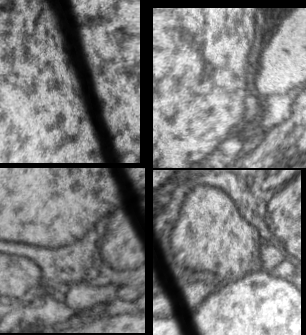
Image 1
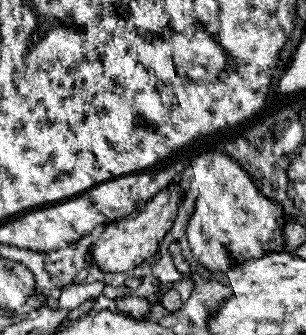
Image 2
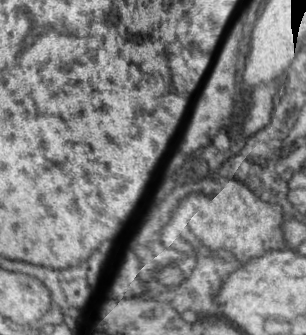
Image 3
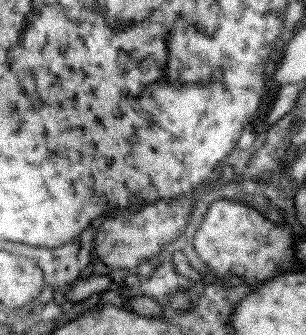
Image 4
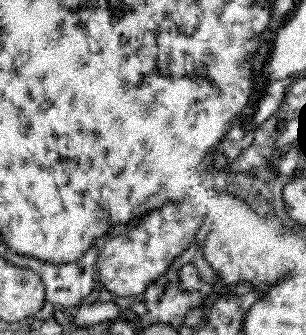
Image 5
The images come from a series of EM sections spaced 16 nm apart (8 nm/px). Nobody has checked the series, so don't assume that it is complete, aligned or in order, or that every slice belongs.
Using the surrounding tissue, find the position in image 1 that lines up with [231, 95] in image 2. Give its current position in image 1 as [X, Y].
[200, 103]

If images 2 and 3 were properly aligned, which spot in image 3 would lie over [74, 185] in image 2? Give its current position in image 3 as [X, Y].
[65, 176]

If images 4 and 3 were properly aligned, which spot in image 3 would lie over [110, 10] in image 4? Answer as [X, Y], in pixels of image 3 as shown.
[121, 21]

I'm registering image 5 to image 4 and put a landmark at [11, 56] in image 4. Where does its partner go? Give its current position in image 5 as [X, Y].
[18, 63]

